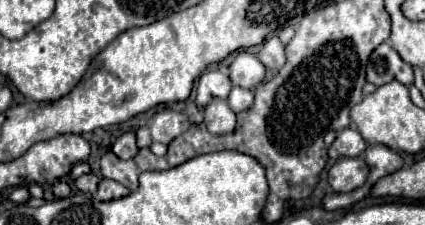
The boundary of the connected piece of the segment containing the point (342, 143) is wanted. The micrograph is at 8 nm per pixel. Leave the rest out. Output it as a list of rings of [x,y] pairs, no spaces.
[[[346,127],[338,133],[336,141],[328,147],[328,157],[358,157],[366,149],[362,135],[354,127]]]

